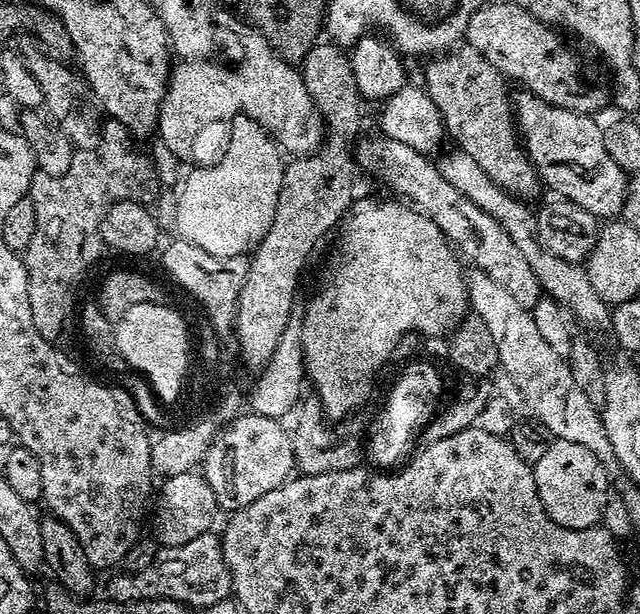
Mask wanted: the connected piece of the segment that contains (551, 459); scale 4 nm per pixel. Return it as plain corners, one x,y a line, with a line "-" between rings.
552,441
549,452
533,463
533,469
541,504
556,524
570,530
584,530
600,521
607,506
609,475
589,448
572,442

